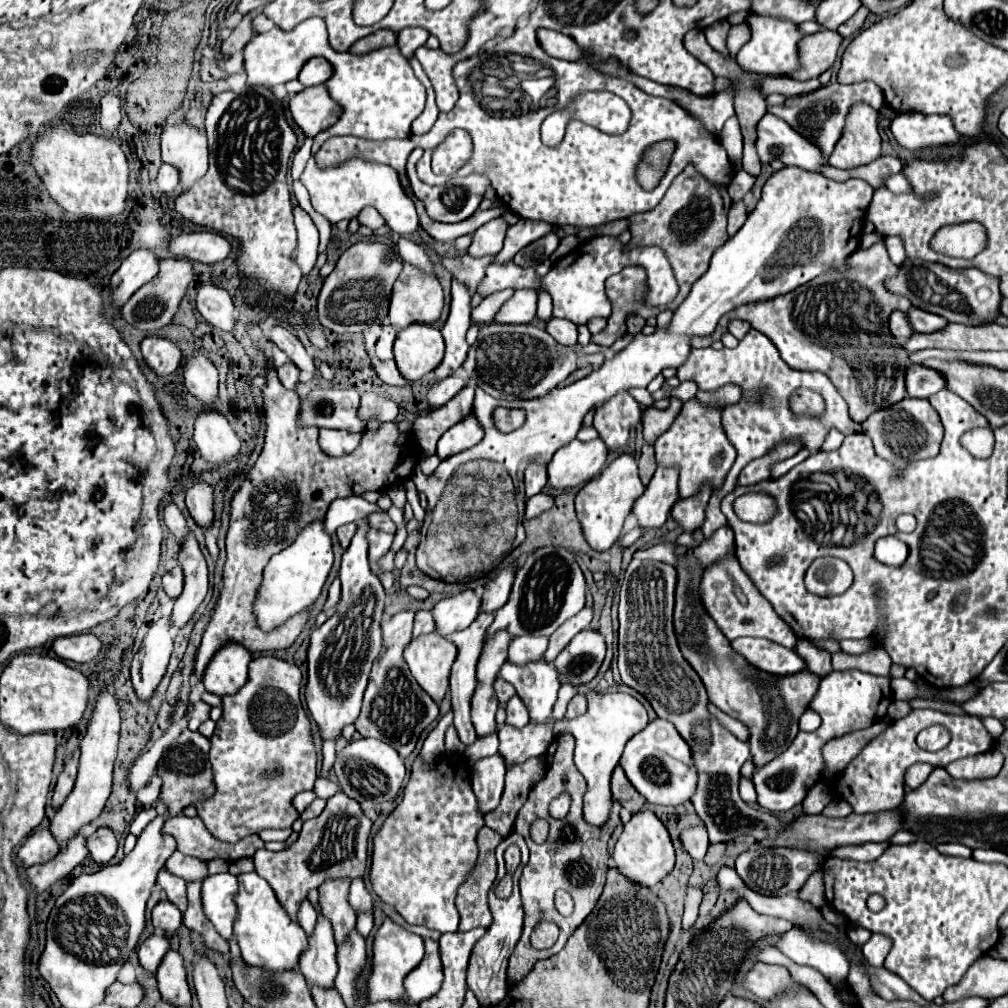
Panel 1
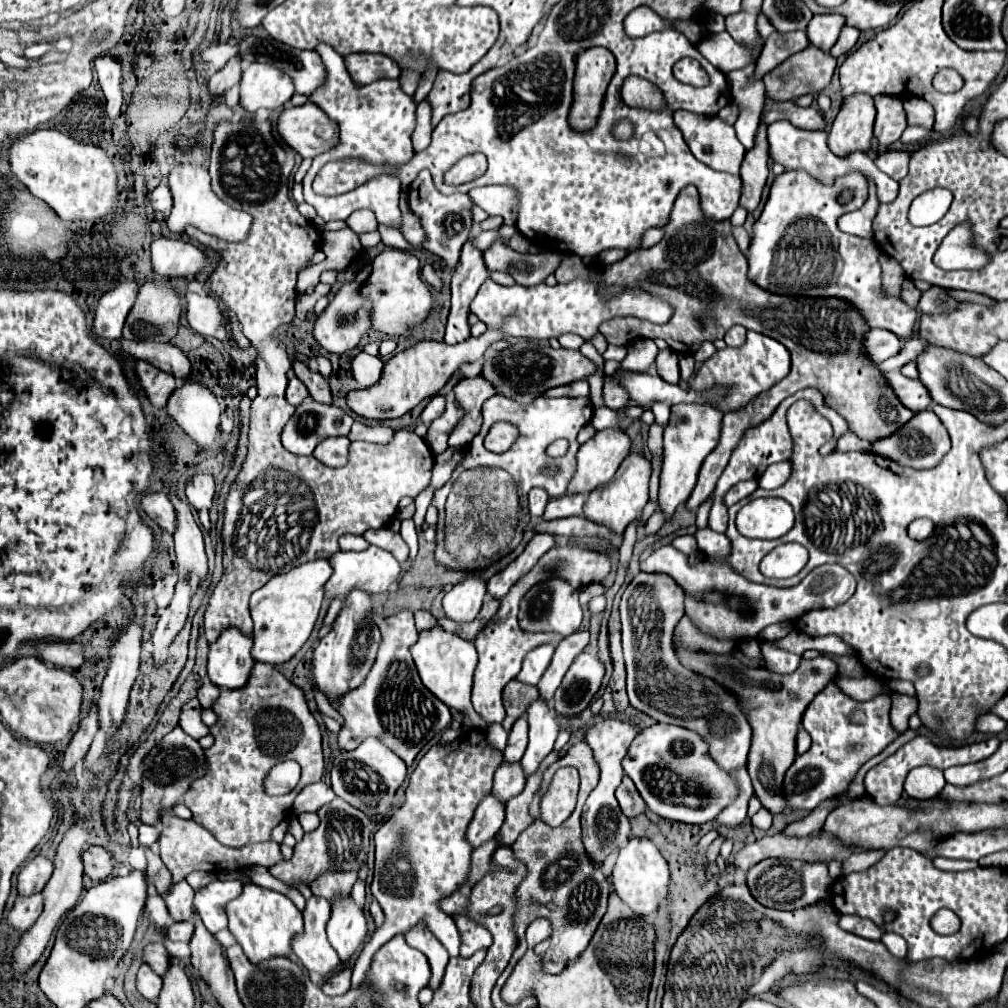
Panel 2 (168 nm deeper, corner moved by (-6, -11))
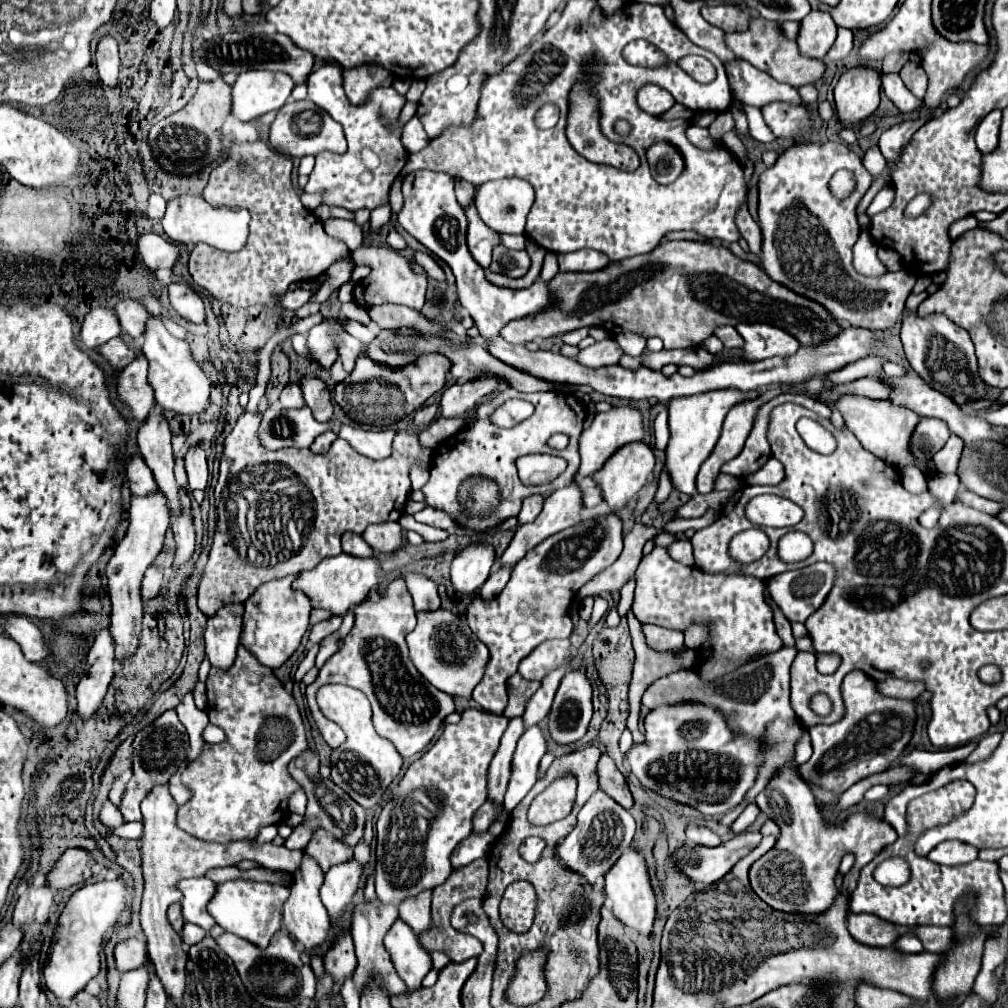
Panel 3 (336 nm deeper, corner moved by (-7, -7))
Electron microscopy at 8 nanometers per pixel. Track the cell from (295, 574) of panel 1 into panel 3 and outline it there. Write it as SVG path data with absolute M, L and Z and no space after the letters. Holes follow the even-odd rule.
M288 575L270 583L264 583L258 587L258 591L244 603L244 627L240 635L240 643L256 655L256 659L270 667L278 669L282 667L290 655L298 649L302 635L308 631L308 619L310 619L310 599L302 591L292 589L292 581L296 577Z

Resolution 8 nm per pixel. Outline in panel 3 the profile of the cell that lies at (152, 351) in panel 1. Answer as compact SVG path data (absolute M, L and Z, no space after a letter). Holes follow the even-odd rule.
M144 357L134 359L124 371L120 371L116 381L118 399L130 409L136 421L144 421L154 407L154 391L148 385L148 363Z

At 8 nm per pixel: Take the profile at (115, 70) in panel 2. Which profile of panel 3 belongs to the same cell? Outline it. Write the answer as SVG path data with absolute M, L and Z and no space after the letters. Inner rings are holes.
M110 35L100 37L94 57L96 57L98 75L100 75L102 83L108 85L108 87L116 87L116 83L118 83L118 67L120 67L116 39L110 37Z

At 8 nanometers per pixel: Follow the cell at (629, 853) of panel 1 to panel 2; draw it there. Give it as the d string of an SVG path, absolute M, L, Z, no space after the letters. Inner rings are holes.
M635 837L629 839L627 847L621 849L617 863L613 867L613 889L615 893L637 913L637 915L651 915L657 911L659 903L667 895L667 885L669 885L669 867L661 851L655 847L655 843L647 837Z

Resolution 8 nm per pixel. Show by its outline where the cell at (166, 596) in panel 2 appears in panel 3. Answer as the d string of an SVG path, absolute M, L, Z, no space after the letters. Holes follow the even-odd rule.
M148 567L146 569L146 575L142 579L142 587L140 587L140 593L142 593L142 599L152 599L158 595L160 591L160 585L162 585L162 577L164 577L164 571L162 567Z

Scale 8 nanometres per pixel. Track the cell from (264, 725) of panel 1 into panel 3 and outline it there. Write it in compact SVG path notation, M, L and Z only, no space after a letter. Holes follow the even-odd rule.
M242 645L238 647L236 661L230 669L226 671L218 667L210 669L206 687L208 687L206 711L210 723L226 731L226 741L206 747L206 751L190 767L184 769L182 783L188 785L194 791L194 795L188 803L184 803L178 809L178 827L194 835L196 839L208 843L254 839L254 835L262 825L282 823L288 817L288 797L290 793L300 789L300 785L286 773L286 765L290 763L290 759L308 749L302 717L294 697L282 687L276 675L268 667L260 665L256 657Z

